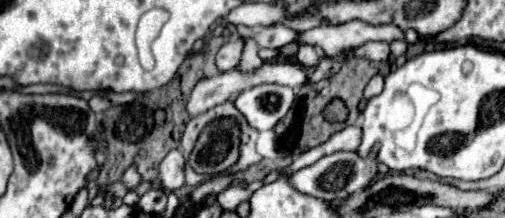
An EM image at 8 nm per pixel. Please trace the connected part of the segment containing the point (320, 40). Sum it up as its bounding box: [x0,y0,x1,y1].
[298,21,404,57]

